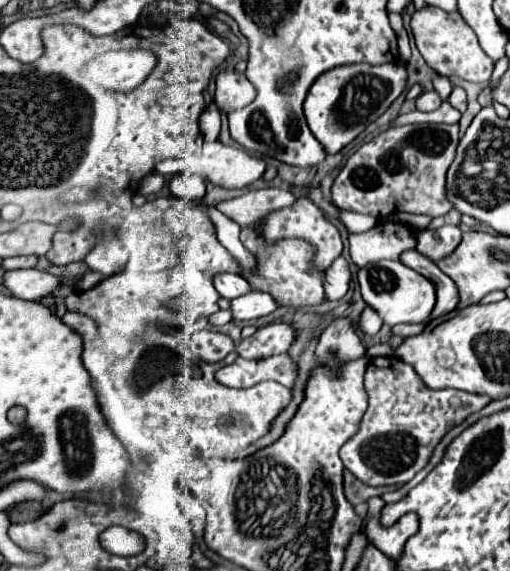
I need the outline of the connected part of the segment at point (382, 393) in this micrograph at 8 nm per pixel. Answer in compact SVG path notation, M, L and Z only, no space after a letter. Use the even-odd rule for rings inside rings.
M373 358L367 366L365 390L369 394L369 408L361 420L359 432L343 446L341 460L351 474L369 486L409 482L427 466L435 446L451 428L491 402L489 396L453 388L433 390L421 380L415 368L399 358Z

